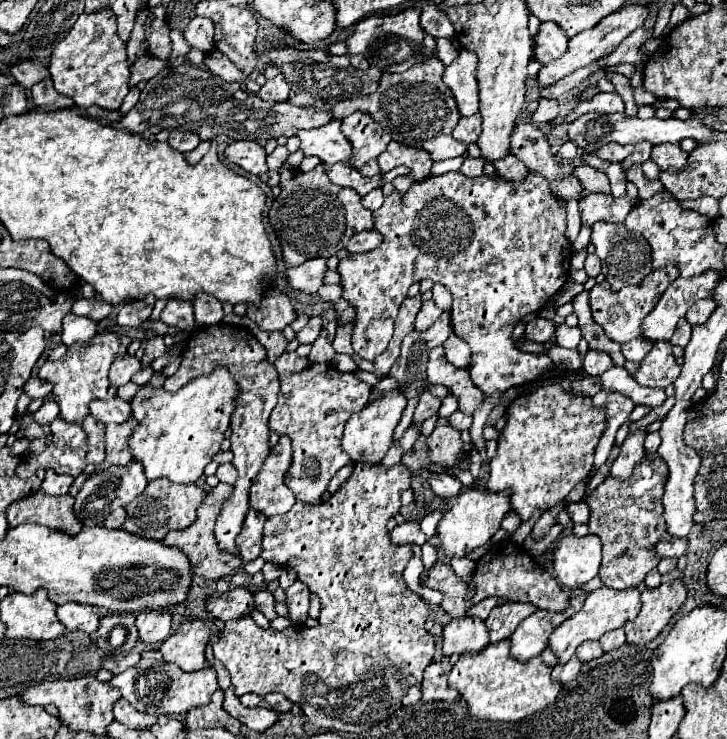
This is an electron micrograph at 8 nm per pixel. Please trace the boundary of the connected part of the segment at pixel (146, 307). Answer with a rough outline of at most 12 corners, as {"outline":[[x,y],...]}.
{"outline":[[154,296],[126,302],[116,316],[118,326],[140,326],[148,320]]}

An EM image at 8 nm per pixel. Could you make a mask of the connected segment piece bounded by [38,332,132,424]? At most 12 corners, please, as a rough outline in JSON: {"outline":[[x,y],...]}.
{"outline":[[100,332],[44,362],[60,418],[82,422],[92,400],[116,398],[108,370],[132,340]]}

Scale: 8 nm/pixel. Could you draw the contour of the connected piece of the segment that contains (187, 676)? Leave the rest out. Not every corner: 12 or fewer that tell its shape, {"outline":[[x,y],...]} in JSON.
{"outline":[[140,660],[110,686],[154,716],[186,714],[218,690],[212,666]]}

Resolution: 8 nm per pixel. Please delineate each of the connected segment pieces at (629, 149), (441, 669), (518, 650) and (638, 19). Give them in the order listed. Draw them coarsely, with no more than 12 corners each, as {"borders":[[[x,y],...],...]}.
{"borders":[[[604,144],[594,154],[608,162],[622,162],[634,152],[632,144]],[[448,658],[424,670],[422,702],[452,702]],[[574,596],[568,610],[536,610],[508,638],[510,656],[528,662],[546,648],[550,634],[584,604]],[[646,4],[624,6],[570,38],[560,60],[542,66],[538,86],[610,54],[644,24]]]}

